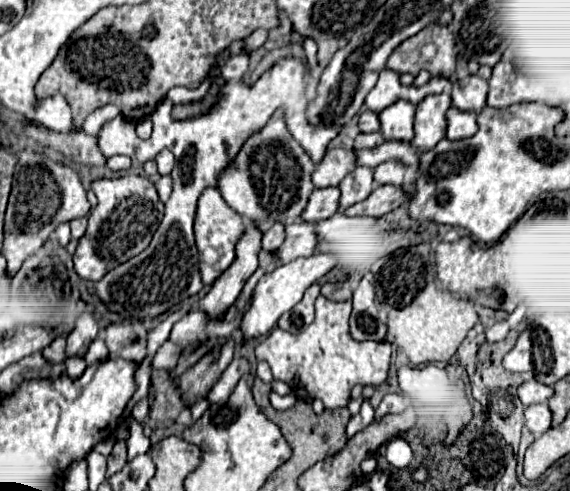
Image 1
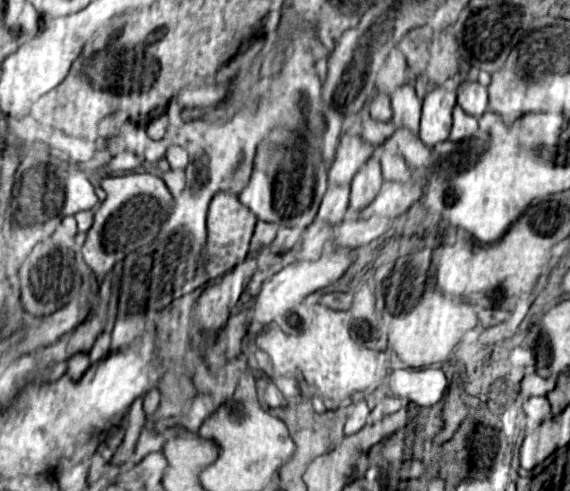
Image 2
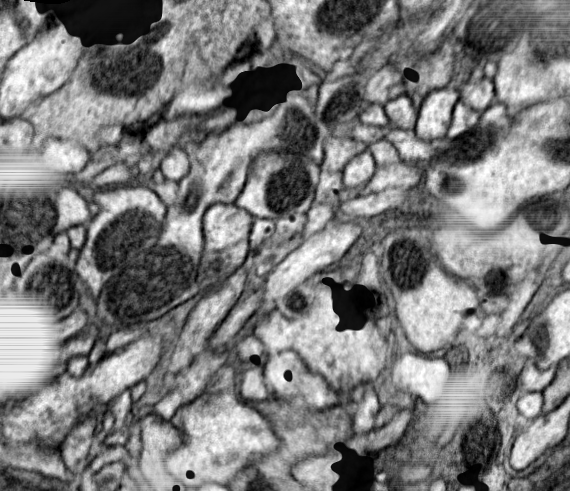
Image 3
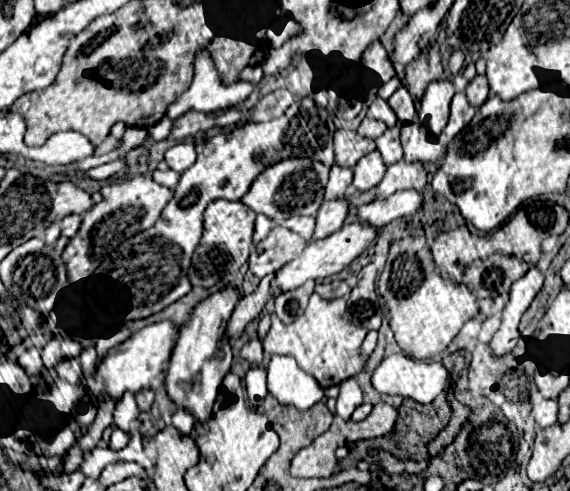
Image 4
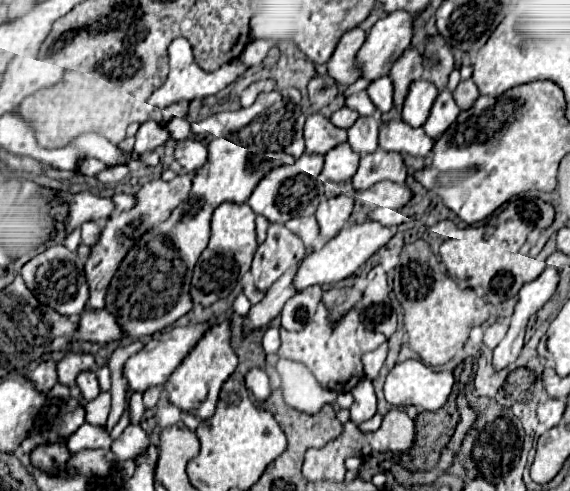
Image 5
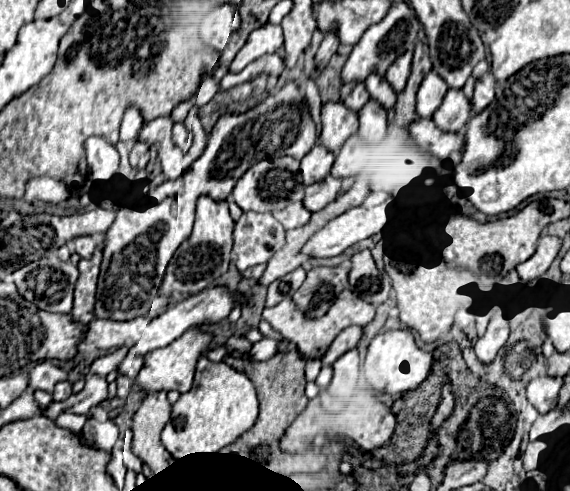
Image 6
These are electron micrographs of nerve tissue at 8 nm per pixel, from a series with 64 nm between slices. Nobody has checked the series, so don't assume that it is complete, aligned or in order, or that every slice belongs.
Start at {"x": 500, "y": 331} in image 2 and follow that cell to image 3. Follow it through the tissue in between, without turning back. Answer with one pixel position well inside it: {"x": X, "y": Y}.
{"x": 488, "y": 329}

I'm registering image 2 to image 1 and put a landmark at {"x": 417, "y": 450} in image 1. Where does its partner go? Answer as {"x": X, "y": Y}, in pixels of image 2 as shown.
{"x": 412, "y": 446}

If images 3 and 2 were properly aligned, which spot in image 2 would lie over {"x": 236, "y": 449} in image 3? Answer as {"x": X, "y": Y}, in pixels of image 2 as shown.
{"x": 264, "y": 456}

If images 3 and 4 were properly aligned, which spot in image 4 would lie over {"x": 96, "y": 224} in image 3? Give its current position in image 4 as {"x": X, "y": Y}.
{"x": 93, "y": 214}

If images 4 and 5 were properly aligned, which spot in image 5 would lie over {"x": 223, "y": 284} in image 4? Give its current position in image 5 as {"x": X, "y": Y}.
{"x": 231, "y": 297}

